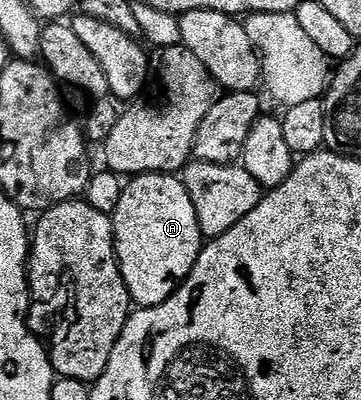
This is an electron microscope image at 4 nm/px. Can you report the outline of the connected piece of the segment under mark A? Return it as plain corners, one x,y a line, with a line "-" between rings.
140,173
124,184
121,203
117,203
113,214
113,231
115,254
125,279
125,287
132,302
139,307
160,305
173,296
183,280
190,275
205,244
203,232
197,223
197,211
193,211
193,199
189,199
189,191
182,180
170,173

